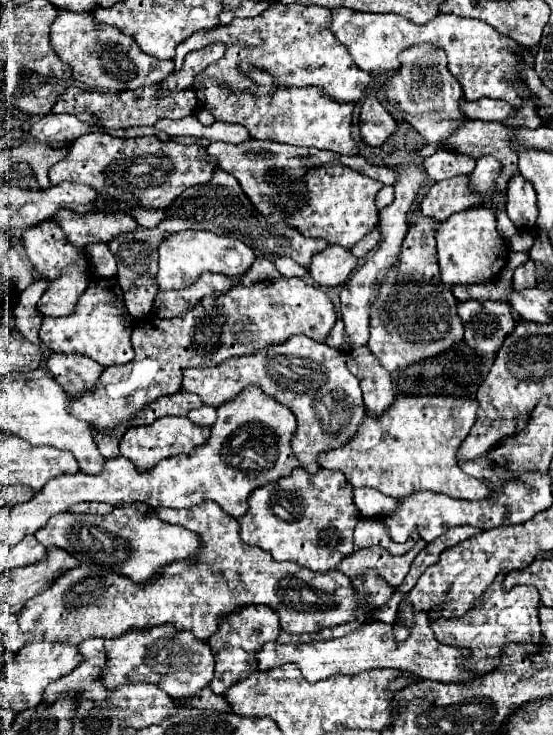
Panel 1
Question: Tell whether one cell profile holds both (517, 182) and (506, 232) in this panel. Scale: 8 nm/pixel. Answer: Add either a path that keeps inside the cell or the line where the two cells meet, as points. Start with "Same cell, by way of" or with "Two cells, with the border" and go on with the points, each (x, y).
Two cells, with the border (504, 206), (507, 210), (509, 219), (515, 224), (515, 227), (518, 230)

